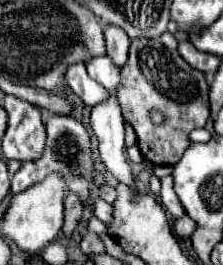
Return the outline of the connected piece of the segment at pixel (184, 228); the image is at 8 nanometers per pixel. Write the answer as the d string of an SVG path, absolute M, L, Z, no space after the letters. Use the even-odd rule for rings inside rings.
M187 214L181 216L181 218L177 218L177 220L173 222L173 226L175 226L175 232L177 232L179 238L187 238L187 236L193 234L193 230L195 230L195 222L193 222Z

